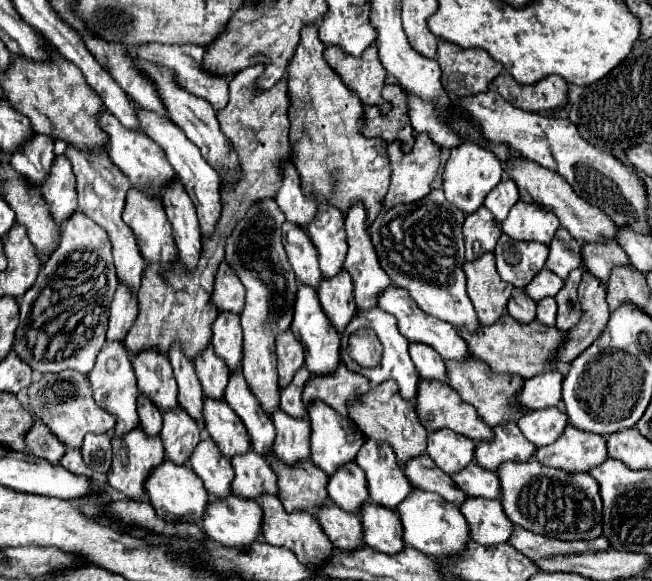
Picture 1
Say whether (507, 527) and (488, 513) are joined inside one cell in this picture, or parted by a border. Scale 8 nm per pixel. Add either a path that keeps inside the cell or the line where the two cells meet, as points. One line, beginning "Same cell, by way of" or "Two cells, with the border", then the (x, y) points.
Same cell, by way of (498, 519)

